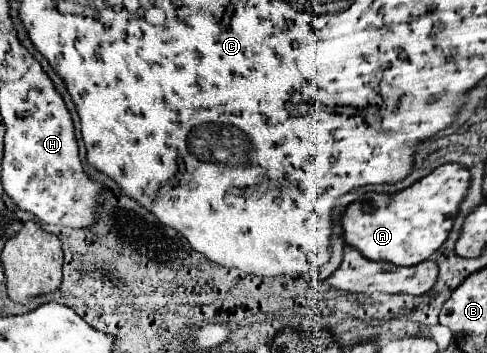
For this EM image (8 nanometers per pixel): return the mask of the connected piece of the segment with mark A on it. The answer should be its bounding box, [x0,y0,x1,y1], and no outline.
[341,164,469,266]

